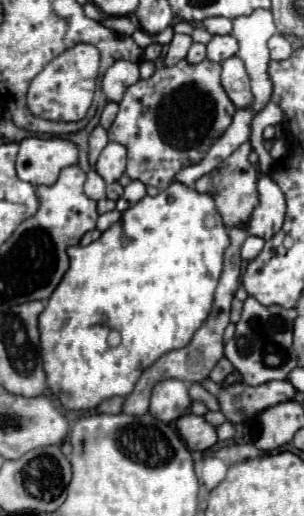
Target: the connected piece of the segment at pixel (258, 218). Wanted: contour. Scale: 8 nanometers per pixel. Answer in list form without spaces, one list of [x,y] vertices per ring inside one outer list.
[[[260,175],[258,195],[260,195],[260,207],[256,207],[256,211],[252,213],[250,233],[260,235],[262,239],[268,241],[276,231],[280,231],[284,223],[286,197],[282,189],[268,175]]]

